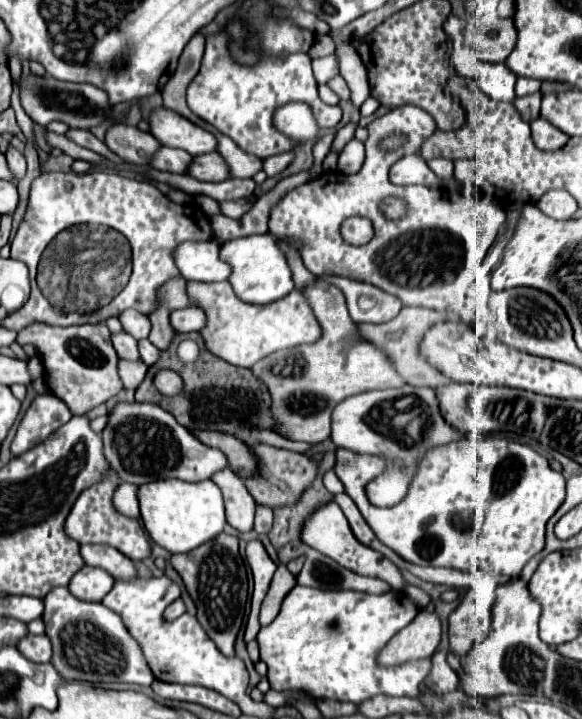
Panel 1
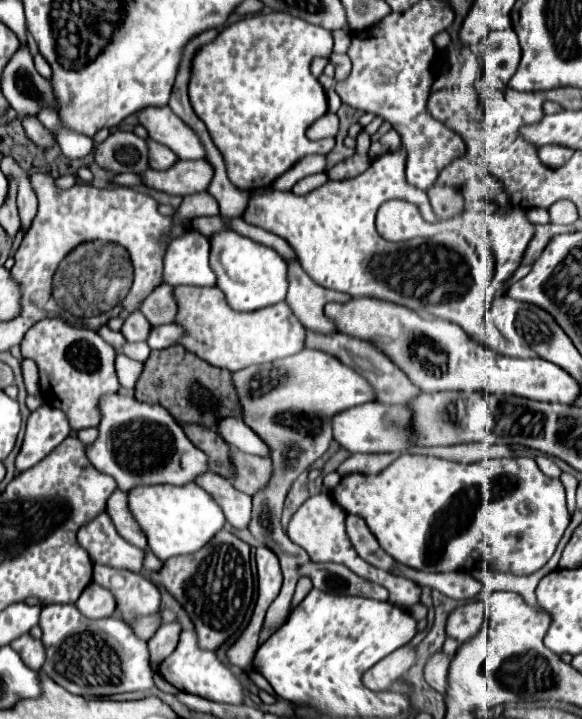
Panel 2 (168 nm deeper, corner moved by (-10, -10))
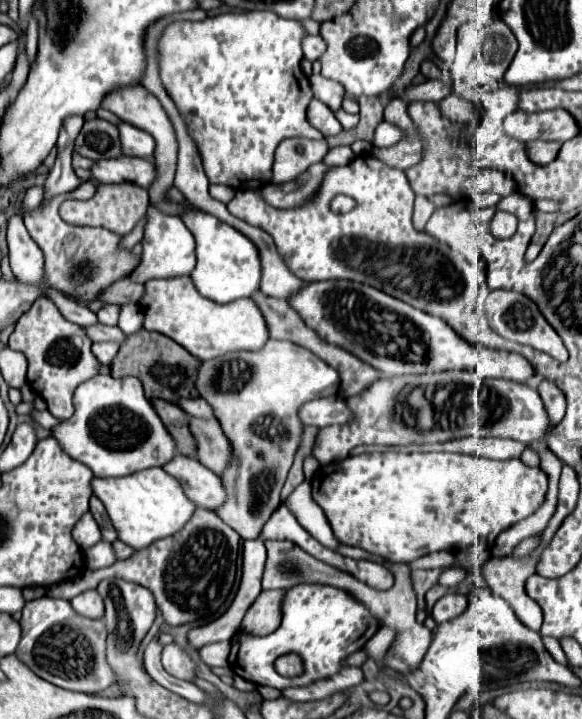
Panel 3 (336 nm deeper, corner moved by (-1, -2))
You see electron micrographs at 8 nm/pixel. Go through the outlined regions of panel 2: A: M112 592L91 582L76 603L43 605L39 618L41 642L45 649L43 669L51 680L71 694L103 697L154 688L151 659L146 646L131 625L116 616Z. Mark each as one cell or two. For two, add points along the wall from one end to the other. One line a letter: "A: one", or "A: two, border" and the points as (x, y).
A: two, border (75, 603), (74, 605), (77, 609), (83, 615), (90, 618), (115, 616)

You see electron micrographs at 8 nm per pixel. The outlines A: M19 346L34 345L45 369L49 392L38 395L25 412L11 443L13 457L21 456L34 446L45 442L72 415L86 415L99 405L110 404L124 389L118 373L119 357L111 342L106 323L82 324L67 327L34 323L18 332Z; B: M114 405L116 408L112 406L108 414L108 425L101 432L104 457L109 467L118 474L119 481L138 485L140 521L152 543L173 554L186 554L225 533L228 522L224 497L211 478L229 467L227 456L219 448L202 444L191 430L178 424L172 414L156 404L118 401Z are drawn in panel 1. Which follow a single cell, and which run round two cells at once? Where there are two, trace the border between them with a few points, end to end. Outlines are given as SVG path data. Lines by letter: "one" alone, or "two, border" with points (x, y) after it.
A: two, border (49, 392), (59, 397), (73, 414)
B: two, border (211, 479), (190, 482), (174, 477), (156, 478), (138, 486)

